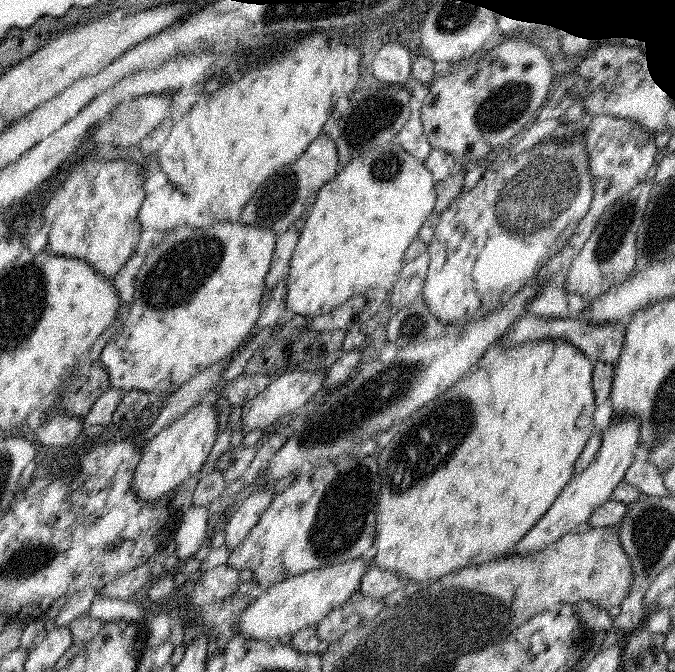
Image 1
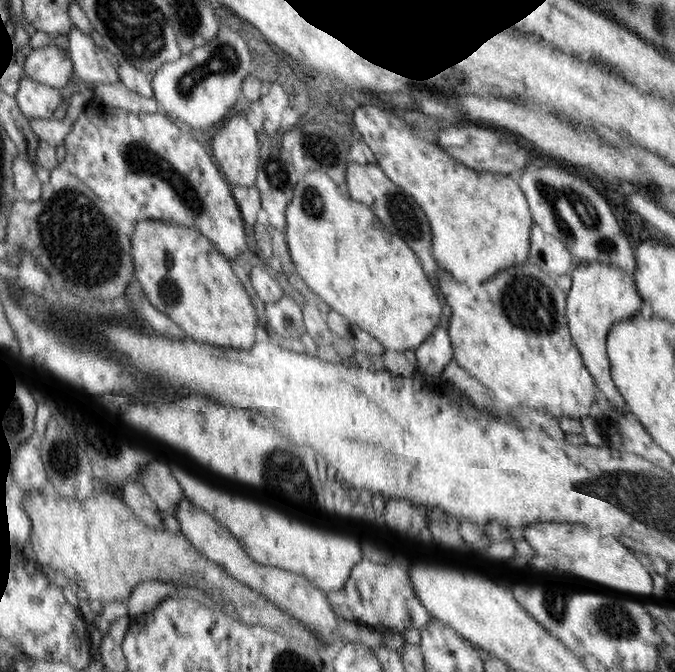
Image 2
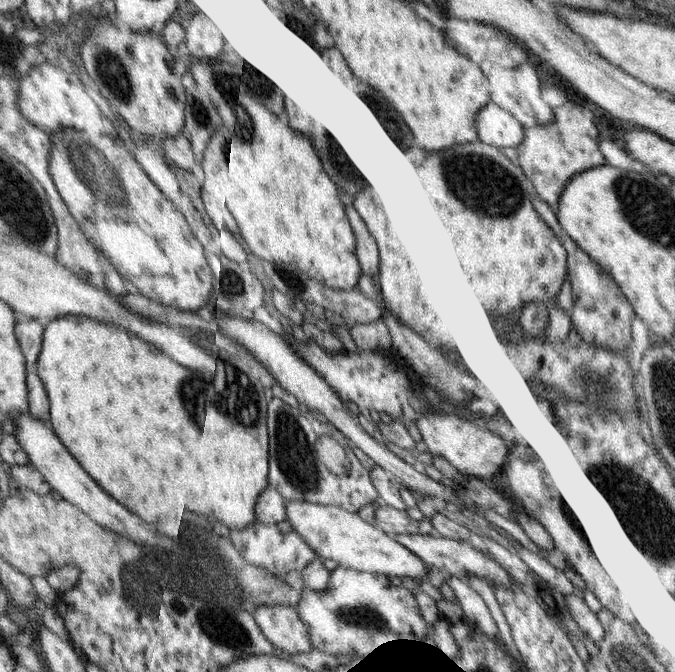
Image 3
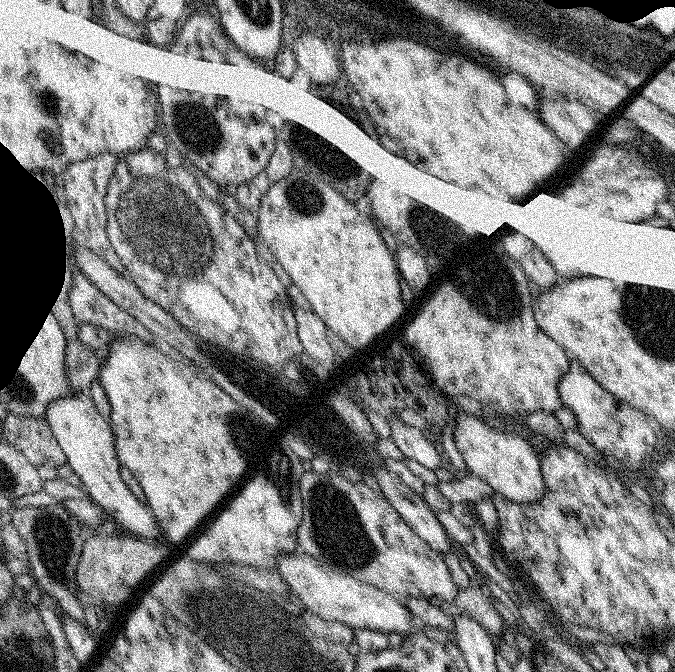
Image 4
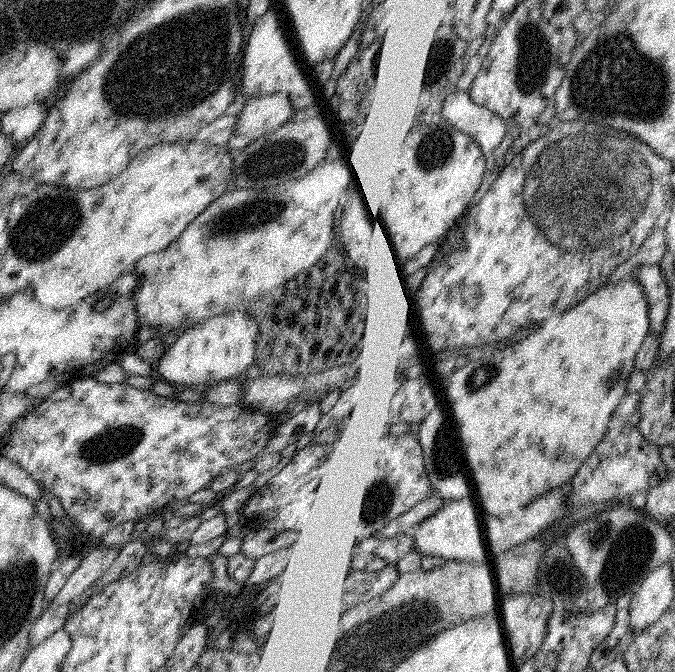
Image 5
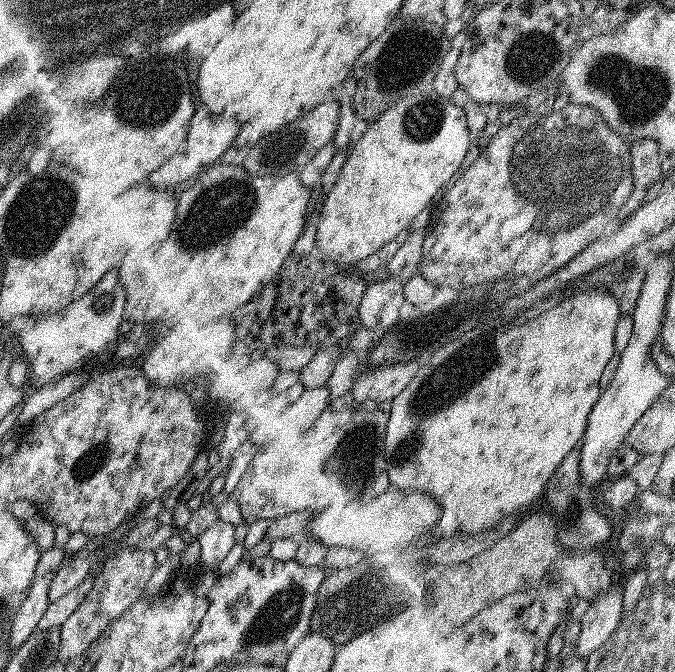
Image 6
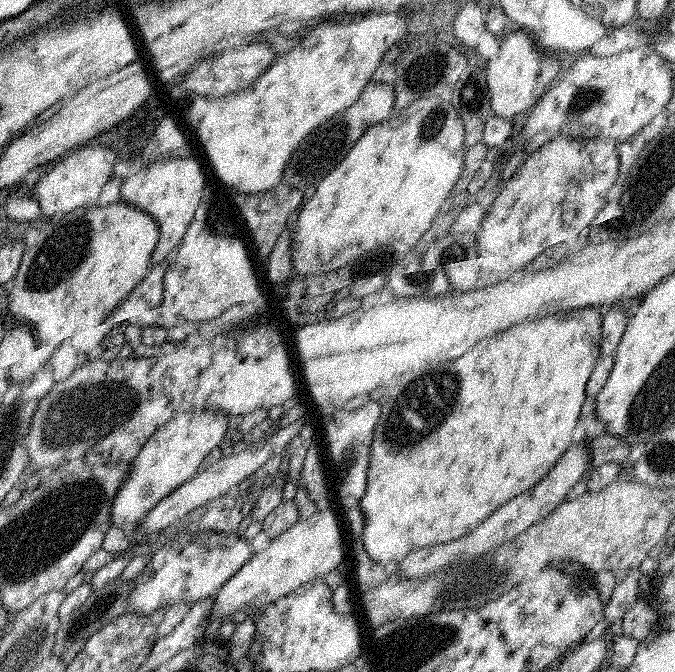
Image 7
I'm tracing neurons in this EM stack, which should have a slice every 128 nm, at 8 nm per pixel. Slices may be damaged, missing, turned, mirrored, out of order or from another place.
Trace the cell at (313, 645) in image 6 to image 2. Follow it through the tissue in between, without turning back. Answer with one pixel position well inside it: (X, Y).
(360, 671)

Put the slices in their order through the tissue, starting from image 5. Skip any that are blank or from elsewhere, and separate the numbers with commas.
5, 6, 4, 1, 3, 7, 2

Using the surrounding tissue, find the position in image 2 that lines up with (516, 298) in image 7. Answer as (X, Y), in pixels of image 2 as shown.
(184, 361)

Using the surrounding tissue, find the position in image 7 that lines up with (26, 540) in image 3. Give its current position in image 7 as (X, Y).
(617, 535)

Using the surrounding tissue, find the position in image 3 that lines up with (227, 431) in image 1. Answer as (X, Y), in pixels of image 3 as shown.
(402, 409)

